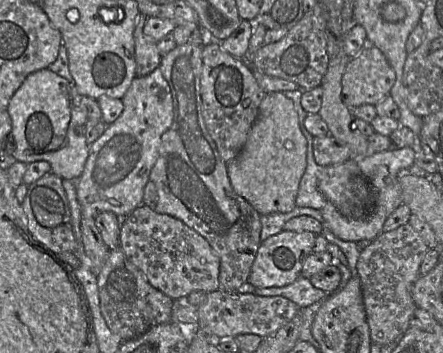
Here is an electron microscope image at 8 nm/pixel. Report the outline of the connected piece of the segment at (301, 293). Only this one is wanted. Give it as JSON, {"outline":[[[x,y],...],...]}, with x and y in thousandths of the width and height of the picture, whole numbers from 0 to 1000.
{"outline":[[[684,782],[641,813],[578,816],[558,799],[533,827],[569,830],[582,839],[634,839],[664,856],[677,875],[704,864],[740,833],[740,827],[711,816],[700,790]]]}

